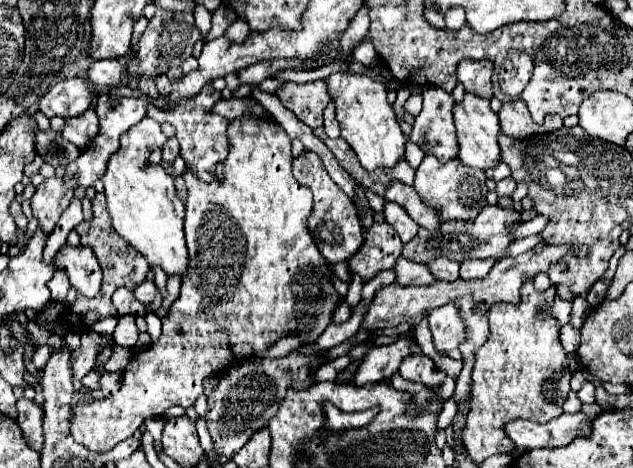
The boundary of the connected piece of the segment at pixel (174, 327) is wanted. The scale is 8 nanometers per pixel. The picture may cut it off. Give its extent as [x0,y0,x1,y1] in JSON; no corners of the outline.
[71,114,339,452]

